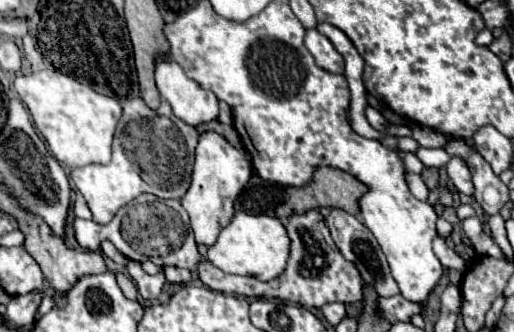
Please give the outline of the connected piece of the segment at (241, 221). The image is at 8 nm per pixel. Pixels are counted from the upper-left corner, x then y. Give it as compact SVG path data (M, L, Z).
M236 211L234 219L226 229L222 229L214 247L208 249L208 261L232 275L248 275L260 281L272 281L280 277L286 269L290 255L290 237L280 219L270 215L251 214Z

